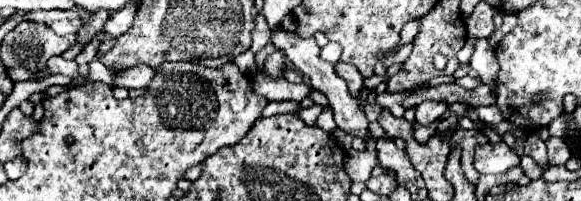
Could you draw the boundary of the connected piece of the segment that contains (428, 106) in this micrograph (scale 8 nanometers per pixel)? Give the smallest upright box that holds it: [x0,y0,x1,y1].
[415,100,449,126]

